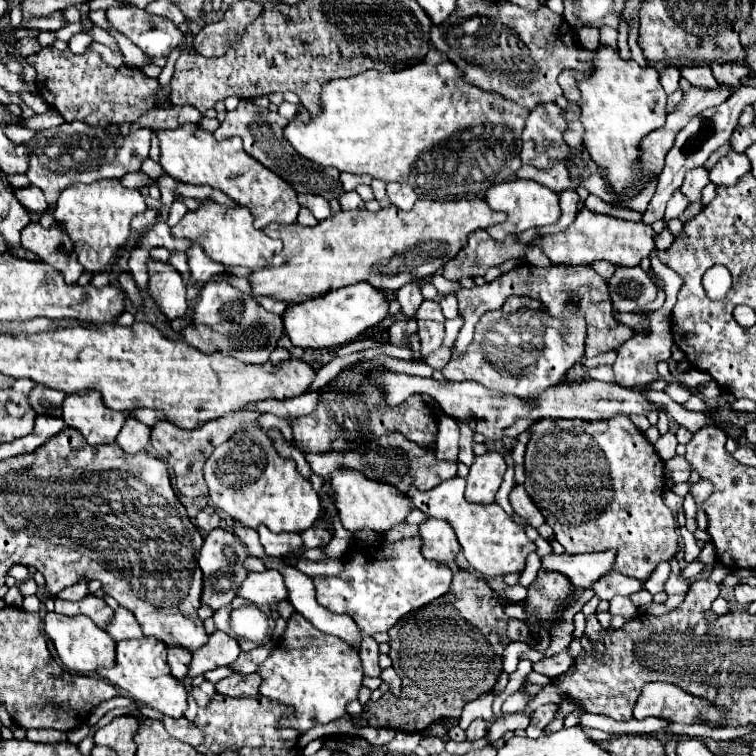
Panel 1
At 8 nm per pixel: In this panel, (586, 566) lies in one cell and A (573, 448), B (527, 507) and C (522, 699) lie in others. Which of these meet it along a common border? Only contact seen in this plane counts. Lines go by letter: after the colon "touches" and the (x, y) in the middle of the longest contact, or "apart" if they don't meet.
A: touches (596, 551)
B: apart
C: apart

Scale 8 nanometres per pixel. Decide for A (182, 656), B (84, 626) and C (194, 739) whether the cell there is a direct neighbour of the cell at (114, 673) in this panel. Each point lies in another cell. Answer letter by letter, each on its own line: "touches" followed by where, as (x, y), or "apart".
A: touches (169, 667)
B: touches (113, 662)
C: touches (172, 717)

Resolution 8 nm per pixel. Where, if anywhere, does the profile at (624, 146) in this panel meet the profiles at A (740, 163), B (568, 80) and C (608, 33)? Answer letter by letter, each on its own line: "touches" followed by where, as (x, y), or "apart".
A: apart
B: touches (579, 92)
C: touches (608, 45)

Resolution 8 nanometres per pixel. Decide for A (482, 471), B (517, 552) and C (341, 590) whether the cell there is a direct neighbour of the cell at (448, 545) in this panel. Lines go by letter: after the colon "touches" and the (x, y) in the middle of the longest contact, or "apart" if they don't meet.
A: apart
B: touches (450, 526)
C: touches (433, 559)

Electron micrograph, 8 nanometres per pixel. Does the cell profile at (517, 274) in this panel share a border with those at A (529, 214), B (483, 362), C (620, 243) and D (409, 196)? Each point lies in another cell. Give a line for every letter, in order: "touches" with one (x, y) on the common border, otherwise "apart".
A: apart
B: touches (545, 309)
C: touches (569, 264)
D: apart

